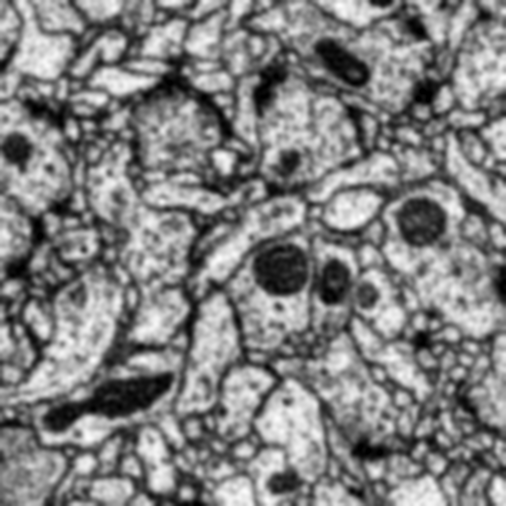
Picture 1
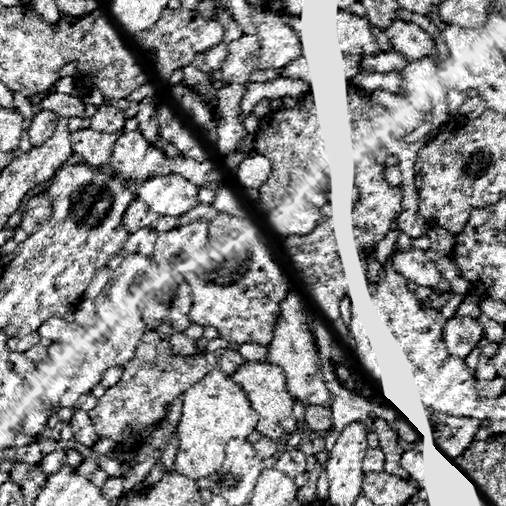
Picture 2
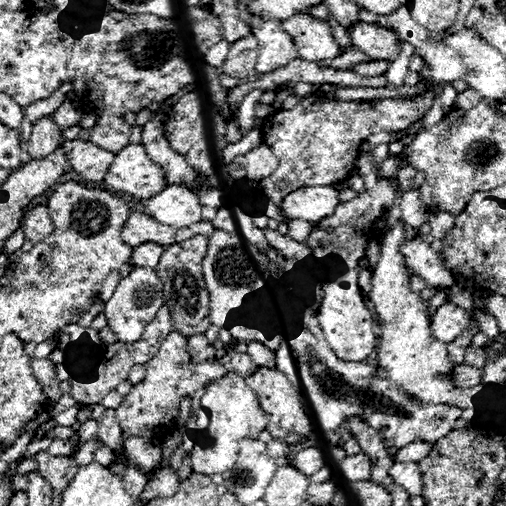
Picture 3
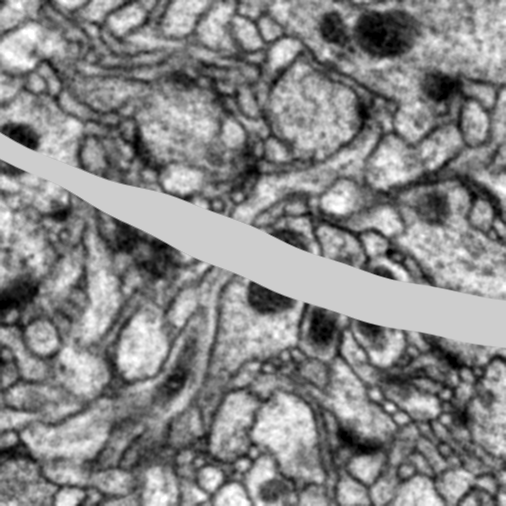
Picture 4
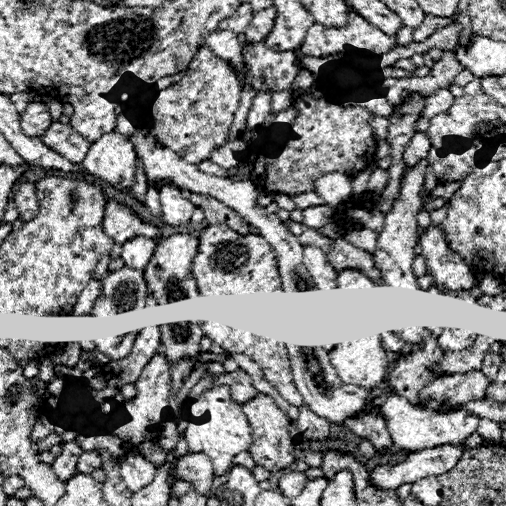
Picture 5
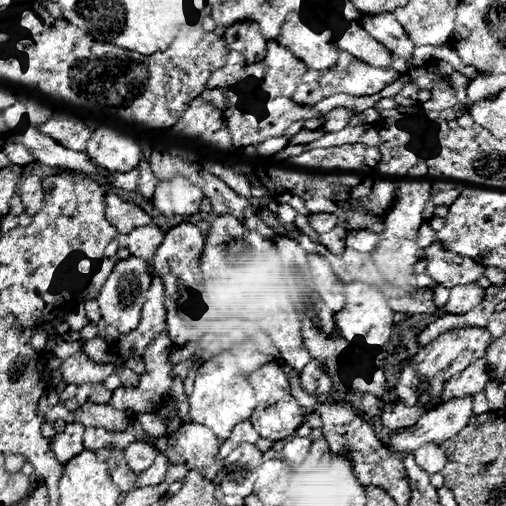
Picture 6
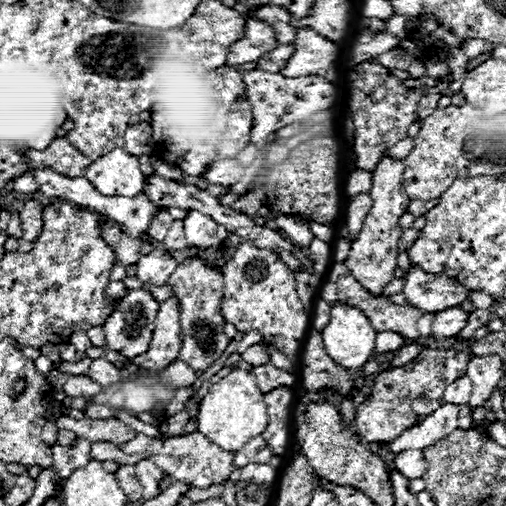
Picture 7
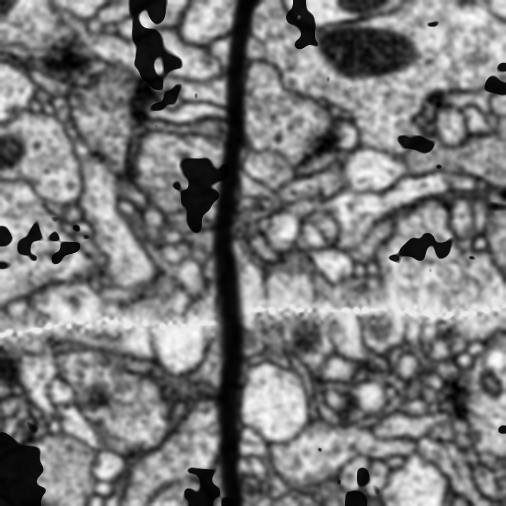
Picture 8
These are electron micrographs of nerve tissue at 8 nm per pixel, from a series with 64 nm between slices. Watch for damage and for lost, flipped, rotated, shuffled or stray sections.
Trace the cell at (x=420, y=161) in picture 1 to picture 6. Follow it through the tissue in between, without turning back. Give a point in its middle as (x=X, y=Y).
(x=65, y=126)

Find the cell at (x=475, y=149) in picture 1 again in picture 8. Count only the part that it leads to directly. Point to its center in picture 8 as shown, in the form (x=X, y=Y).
(x=453, y=127)

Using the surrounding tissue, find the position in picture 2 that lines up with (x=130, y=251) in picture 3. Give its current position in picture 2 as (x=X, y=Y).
(x=124, y=240)

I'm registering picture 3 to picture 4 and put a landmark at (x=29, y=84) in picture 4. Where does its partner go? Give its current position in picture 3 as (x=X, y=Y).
(x=473, y=100)

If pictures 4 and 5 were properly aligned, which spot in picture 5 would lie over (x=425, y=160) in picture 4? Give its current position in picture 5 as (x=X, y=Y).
(x=84, y=154)

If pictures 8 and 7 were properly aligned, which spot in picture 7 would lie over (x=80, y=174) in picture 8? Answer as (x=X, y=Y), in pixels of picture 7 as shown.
(x=403, y=168)

